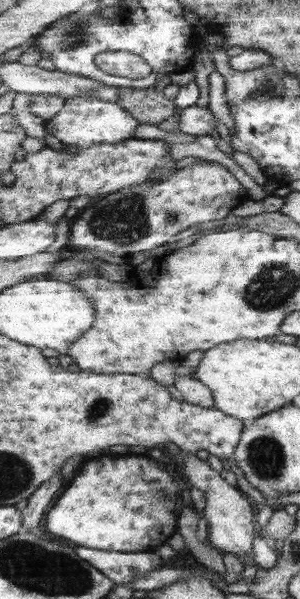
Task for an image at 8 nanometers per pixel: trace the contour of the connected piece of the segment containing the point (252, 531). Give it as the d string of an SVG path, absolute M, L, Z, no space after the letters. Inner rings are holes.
M182 451L182 458L185 458L185 468L182 470L186 473L184 478L188 478L192 487L200 489L206 496L206 506L202 514L207 520L209 531L207 545L224 554L231 552L241 558L253 558L254 541L260 535L260 528L251 498L238 487L228 484L220 476L220 471L213 470L208 461L196 458L186 451Z

